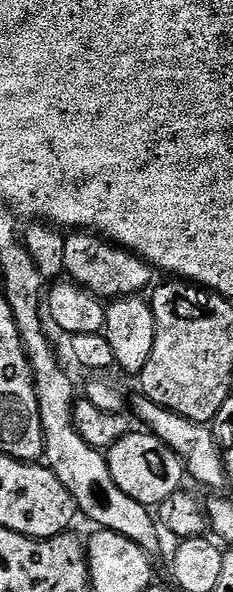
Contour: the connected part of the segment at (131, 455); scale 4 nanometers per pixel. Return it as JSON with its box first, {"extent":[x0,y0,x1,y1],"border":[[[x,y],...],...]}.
{"extent":[105,431,184,506],"border":[[[128,431],[127,435],[106,449],[105,457],[113,482],[117,482],[117,486],[121,486],[129,498],[138,504],[158,506],[184,487],[184,463],[157,436],[143,432]]]}

